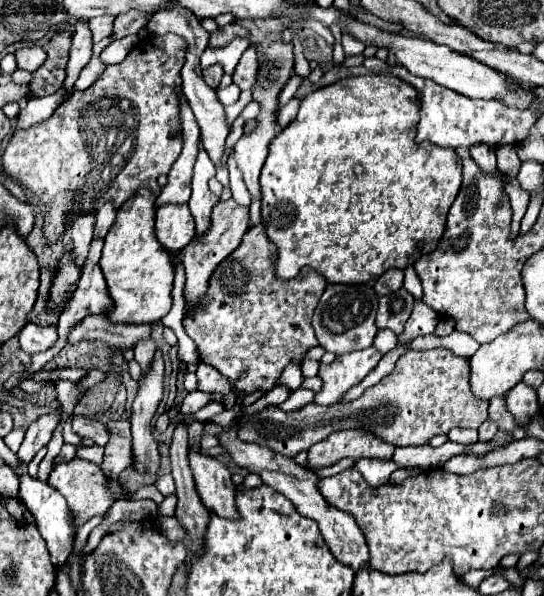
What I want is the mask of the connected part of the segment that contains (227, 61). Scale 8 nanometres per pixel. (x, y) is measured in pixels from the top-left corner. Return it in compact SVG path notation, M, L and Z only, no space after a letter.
M238 37L234 41L230 41L224 49L206 49L200 55L200 63L202 65L222 65L222 69L232 75L234 73L234 65L240 61L240 55L248 49L248 39Z

